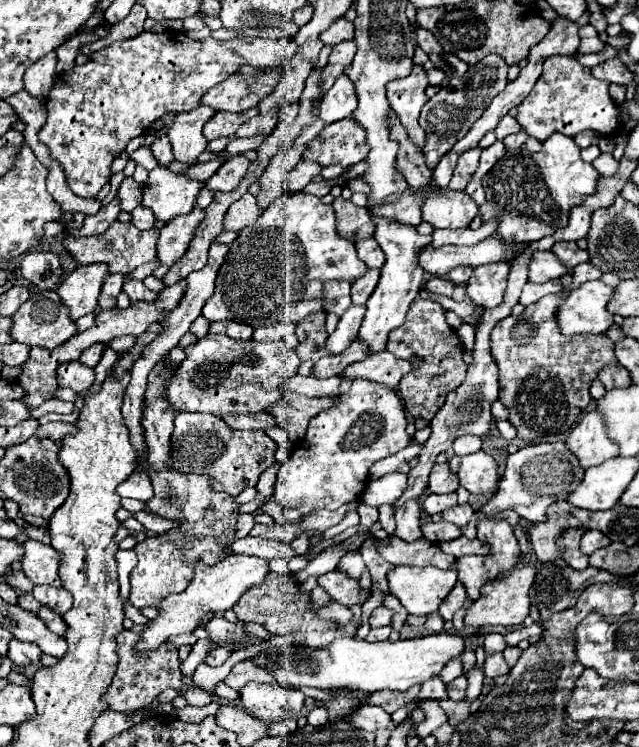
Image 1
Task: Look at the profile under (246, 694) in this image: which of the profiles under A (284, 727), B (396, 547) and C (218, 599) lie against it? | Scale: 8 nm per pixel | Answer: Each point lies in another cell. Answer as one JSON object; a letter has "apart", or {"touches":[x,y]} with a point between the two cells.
{"A":{"touches":[282,719]},"B":"apart","C":"apart"}

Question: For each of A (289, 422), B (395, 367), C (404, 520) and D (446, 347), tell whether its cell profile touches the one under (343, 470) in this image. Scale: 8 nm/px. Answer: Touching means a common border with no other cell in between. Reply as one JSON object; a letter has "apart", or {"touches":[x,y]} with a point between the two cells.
{"A":{"touches":[315,416]},"B":{"touches":[376,380]},"C":"apart","D":{"touches":[401,400]}}

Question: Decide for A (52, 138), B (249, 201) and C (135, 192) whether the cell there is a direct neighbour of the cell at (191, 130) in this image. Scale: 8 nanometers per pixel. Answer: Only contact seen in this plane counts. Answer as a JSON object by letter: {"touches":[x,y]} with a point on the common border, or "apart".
{"A":{"touches":[188,110]},"B":"apart","C":"apart"}

